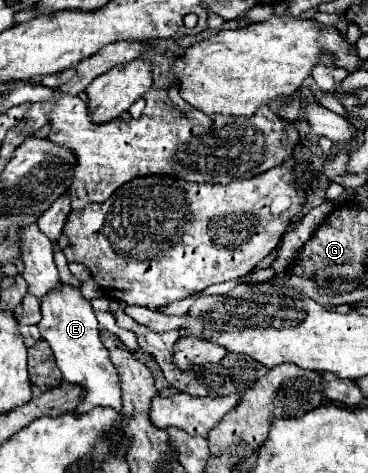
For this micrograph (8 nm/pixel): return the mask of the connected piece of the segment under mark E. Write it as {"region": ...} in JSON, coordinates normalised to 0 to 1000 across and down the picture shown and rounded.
{"region":[[[166,605],[160,613],[133,617],[111,638],[111,681],[101,685],[111,715],[139,732],[155,778],[171,791],[182,812],[220,816],[231,825],[226,846],[198,867],[198,875],[231,875],[258,858],[296,858],[329,871],[329,816],[313,774],[296,761],[296,744],[269,715],[264,672],[242,634],[220,626],[215,609]]]}

